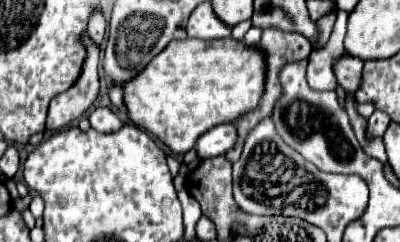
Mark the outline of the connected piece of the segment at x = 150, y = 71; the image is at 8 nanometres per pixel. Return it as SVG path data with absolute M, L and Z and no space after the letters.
M231 36L221 40L187 38L183 42L171 42L161 54L157 54L149 62L149 66L143 68L143 74L139 74L139 78L123 86L125 106L129 110L129 118L137 126L157 136L165 146L171 148L171 152L185 154L207 130L219 124L231 124L239 120L239 116L253 112L259 106L261 96L265 92L265 78L267 78L267 60L259 44L249 46L243 40L235 40Z

